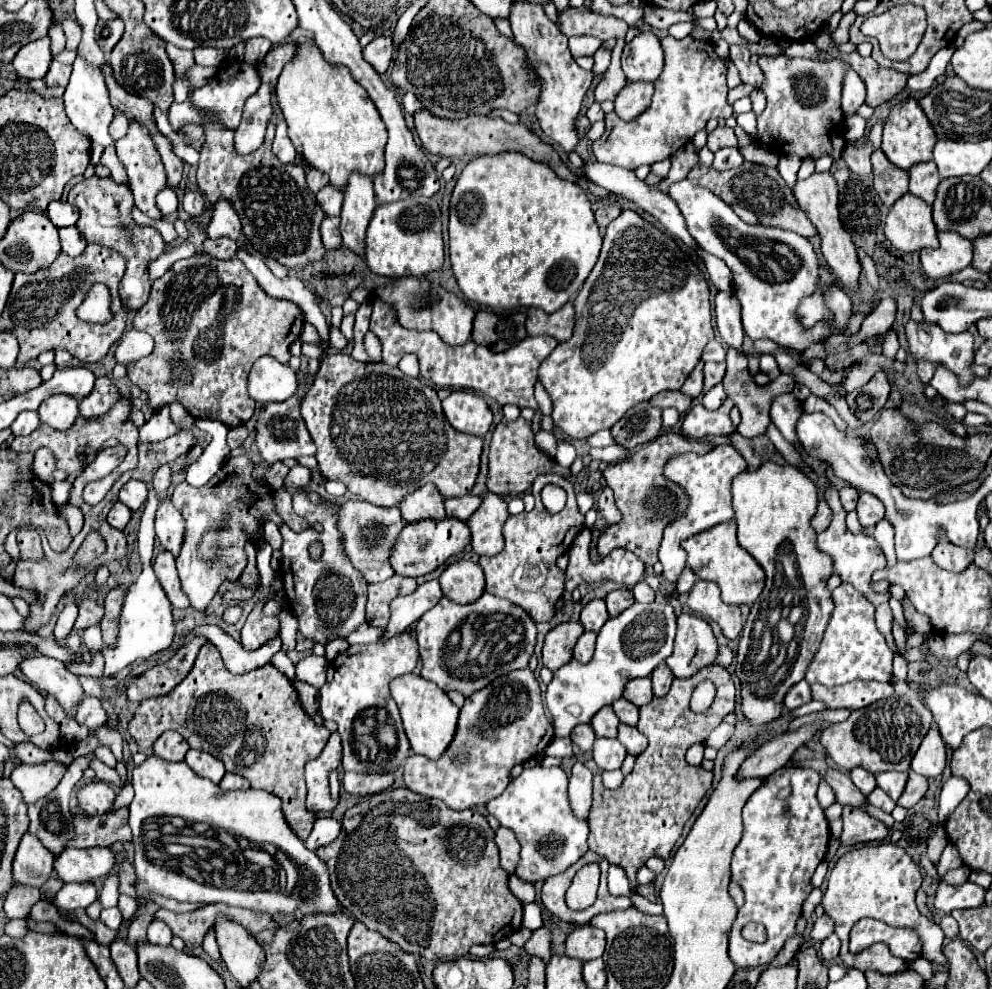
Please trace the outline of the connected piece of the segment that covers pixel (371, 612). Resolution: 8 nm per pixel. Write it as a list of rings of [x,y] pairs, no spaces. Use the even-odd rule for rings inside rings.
[[[393,575],[383,583],[369,585],[369,601],[367,601],[367,623],[373,627],[385,627],[389,621],[389,603],[399,595],[401,577]]]

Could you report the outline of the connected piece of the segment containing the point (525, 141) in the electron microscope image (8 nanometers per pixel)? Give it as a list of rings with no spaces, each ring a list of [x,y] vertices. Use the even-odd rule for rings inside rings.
[[[419,111],[415,115],[415,127],[417,135],[423,143],[423,147],[437,155],[437,157],[463,157],[463,155],[491,155],[491,153],[503,153],[503,151],[515,151],[531,161],[549,165],[561,179],[575,181],[575,175],[567,169],[567,165],[561,161],[561,157],[555,153],[553,147],[539,141],[527,127],[523,125],[509,125],[503,119],[487,119],[485,115],[471,115],[469,119],[449,121],[449,119],[437,119],[435,115],[429,115],[429,111]]]

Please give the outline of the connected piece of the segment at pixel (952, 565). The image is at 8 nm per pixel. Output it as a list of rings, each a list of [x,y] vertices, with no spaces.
[[[941,539],[941,543],[935,547],[933,551],[933,559],[939,567],[947,569],[947,571],[965,571],[971,563],[973,563],[973,549],[963,549],[963,547],[949,547],[949,543],[945,543],[945,539]]]

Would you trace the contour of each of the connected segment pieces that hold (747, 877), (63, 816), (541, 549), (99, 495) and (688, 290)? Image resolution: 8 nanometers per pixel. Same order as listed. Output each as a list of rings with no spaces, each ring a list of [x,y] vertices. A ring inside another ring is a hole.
[[[785,767],[775,771],[765,779],[765,783],[749,797],[749,801],[743,807],[743,839],[737,845],[733,853],[731,863],[731,879],[737,881],[745,891],[745,905],[739,909],[739,915],[735,919],[735,925],[731,929],[729,939],[729,957],[737,967],[757,967],[767,965],[777,951],[783,947],[783,943],[795,935],[795,923],[801,915],[801,905],[811,893],[811,877],[817,869],[817,865],[823,861],[827,843],[829,843],[829,823],[825,819],[823,809],[817,801],[817,785],[819,785],[819,773],[815,769],[803,769],[803,767]],[[751,923],[763,923],[767,929],[767,941],[765,943],[749,943],[743,941],[741,929]]]
[[[83,755],[83,757],[77,757],[69,767],[67,767],[67,773],[65,777],[61,779],[61,783],[57,785],[57,789],[47,795],[45,799],[37,801],[33,807],[29,807],[29,819],[31,819],[31,825],[29,825],[29,833],[35,835],[53,855],[61,855],[67,847],[67,843],[75,837],[75,827],[73,827],[73,817],[69,813],[69,795],[75,787],[75,783],[83,777],[83,771],[91,765],[91,755]]]
[[[541,475],[535,479],[531,493],[537,499],[537,505],[531,513],[519,513],[510,516],[503,527],[505,547],[501,553],[493,557],[479,557],[479,565],[485,571],[487,587],[491,595],[505,597],[511,603],[525,609],[537,623],[549,621],[555,615],[555,603],[563,595],[563,573],[557,569],[557,559],[561,554],[569,551],[575,537],[581,533],[585,525],[585,515],[579,513],[579,507],[575,503],[575,491],[573,485],[559,475]],[[545,485],[559,485],[567,491],[567,505],[561,513],[551,515],[541,503],[541,489]]]
[[[121,397],[105,415],[101,415],[101,419],[97,419],[97,417],[95,417],[95,419],[79,417],[67,431],[57,431],[57,429],[53,429],[53,427],[49,427],[49,425],[39,425],[31,435],[27,435],[27,437],[15,437],[15,439],[13,439],[13,451],[17,451],[17,453],[25,453],[25,451],[35,453],[39,447],[49,447],[49,449],[57,455],[57,469],[65,469],[65,471],[71,475],[71,473],[81,473],[81,465],[83,465],[83,461],[87,459],[87,455],[97,453],[97,449],[101,447],[101,443],[103,443],[105,439],[115,437],[119,443],[127,443],[129,453],[127,453],[125,461],[123,461],[111,475],[107,475],[107,477],[103,477],[103,479],[97,479],[97,481],[93,481],[93,483],[89,483],[89,485],[85,487],[83,499],[85,499],[89,505],[97,505],[97,503],[111,491],[111,487],[115,485],[115,481],[119,479],[119,475],[121,475],[123,471],[129,471],[129,469],[135,469],[135,467],[137,467],[137,441],[139,441],[139,431],[137,431],[135,423],[133,423],[131,417],[129,417],[131,405],[133,405],[131,399]]]
[[[625,209],[615,221],[609,223],[605,237],[603,237],[603,249],[601,255],[593,267],[593,271],[589,273],[589,279],[585,279],[581,291],[577,293],[575,301],[575,333],[569,341],[559,343],[555,347],[555,351],[541,363],[539,367],[539,381],[543,383],[545,391],[549,393],[551,401],[553,401],[553,421],[555,427],[569,439],[583,439],[589,437],[601,429],[609,429],[613,427],[621,415],[625,415],[625,411],[629,411],[633,405],[637,405],[643,399],[651,399],[653,395],[667,391],[667,389],[681,389],[685,379],[689,377],[689,373],[695,369],[695,365],[701,359],[703,347],[715,337],[713,335],[713,323],[711,323],[711,305],[709,305],[709,285],[703,277],[703,271],[695,265],[695,261],[683,253],[679,249],[679,245],[665,233],[661,233],[655,225],[647,223],[637,211],[633,209]]]

